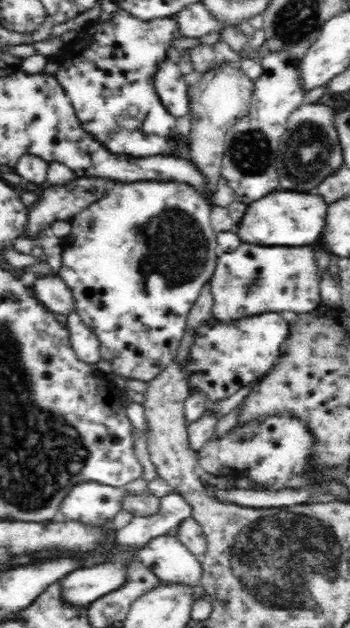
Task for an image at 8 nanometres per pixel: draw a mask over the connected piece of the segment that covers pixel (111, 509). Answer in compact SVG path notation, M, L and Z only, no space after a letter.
M96 481L79 482L61 501L61 513L78 521L103 525L112 521L121 506L123 489L103 485Z

